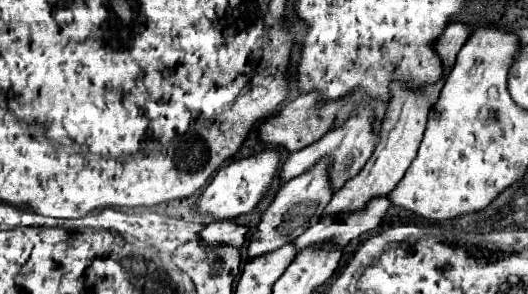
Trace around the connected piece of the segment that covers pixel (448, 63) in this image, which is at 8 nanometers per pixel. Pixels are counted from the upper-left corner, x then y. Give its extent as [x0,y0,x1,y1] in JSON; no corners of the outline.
[436,23,470,75]

